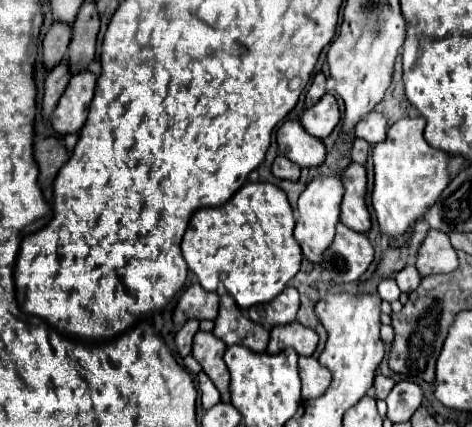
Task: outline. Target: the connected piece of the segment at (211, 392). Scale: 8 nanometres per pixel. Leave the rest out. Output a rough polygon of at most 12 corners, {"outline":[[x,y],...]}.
{"outline":[[199,373],[203,409],[219,401],[219,391],[205,373]]}

